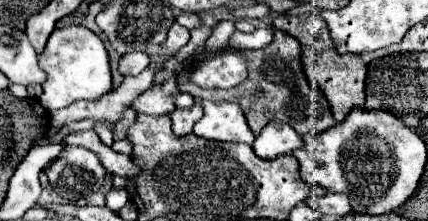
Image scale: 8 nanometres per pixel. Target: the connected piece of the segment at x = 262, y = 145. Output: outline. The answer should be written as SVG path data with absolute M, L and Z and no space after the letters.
M270 120L270 124L256 136L252 148L260 158L274 160L282 154L290 154L294 148L304 148L304 140L288 124Z

